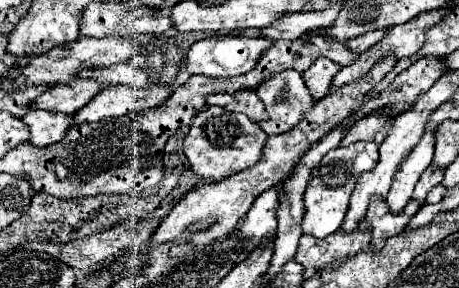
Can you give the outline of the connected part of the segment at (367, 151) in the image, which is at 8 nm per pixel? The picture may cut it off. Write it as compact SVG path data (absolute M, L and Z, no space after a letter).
M357 141L349 147L337 147L329 151L323 157L323 161L311 171L311 179L303 193L303 203L305 203L305 215L301 223L303 233L311 237L327 237L335 233L341 227L341 221L345 219L349 197L355 191L359 177L365 171L371 171L377 165L377 161L379 161L379 153L375 143Z

